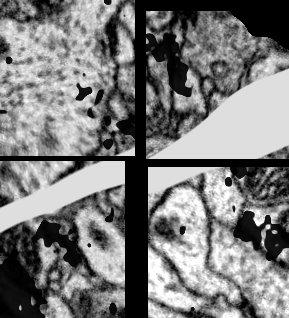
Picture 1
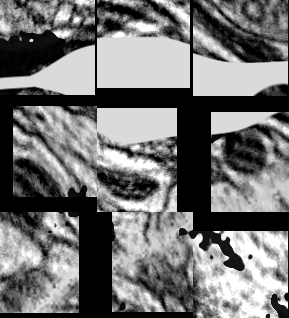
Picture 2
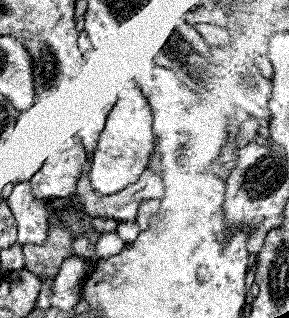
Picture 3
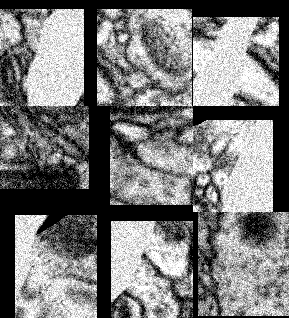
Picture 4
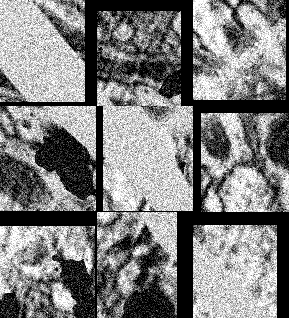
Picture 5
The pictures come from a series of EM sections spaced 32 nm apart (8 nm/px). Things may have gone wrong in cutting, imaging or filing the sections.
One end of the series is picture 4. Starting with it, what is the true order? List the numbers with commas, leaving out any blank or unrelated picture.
4, 1, 3, 2, 5

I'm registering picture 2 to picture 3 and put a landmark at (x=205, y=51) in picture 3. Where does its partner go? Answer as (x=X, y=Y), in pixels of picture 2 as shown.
(x=69, y=30)

